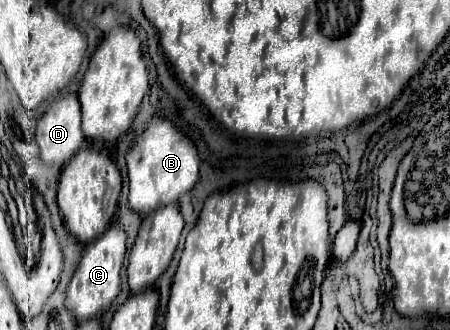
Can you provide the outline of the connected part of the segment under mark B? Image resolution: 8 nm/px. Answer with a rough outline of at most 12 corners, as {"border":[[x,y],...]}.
{"border":[[154,116],[128,150],[132,210],[196,184],[196,144]]}

